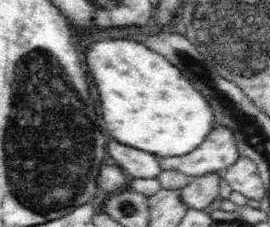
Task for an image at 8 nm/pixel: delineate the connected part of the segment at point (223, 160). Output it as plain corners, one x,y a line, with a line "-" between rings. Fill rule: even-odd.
225,125
211,130
198,150
183,156
159,158
162,170
179,170
188,177
220,173
233,166
242,155
239,153
235,133

